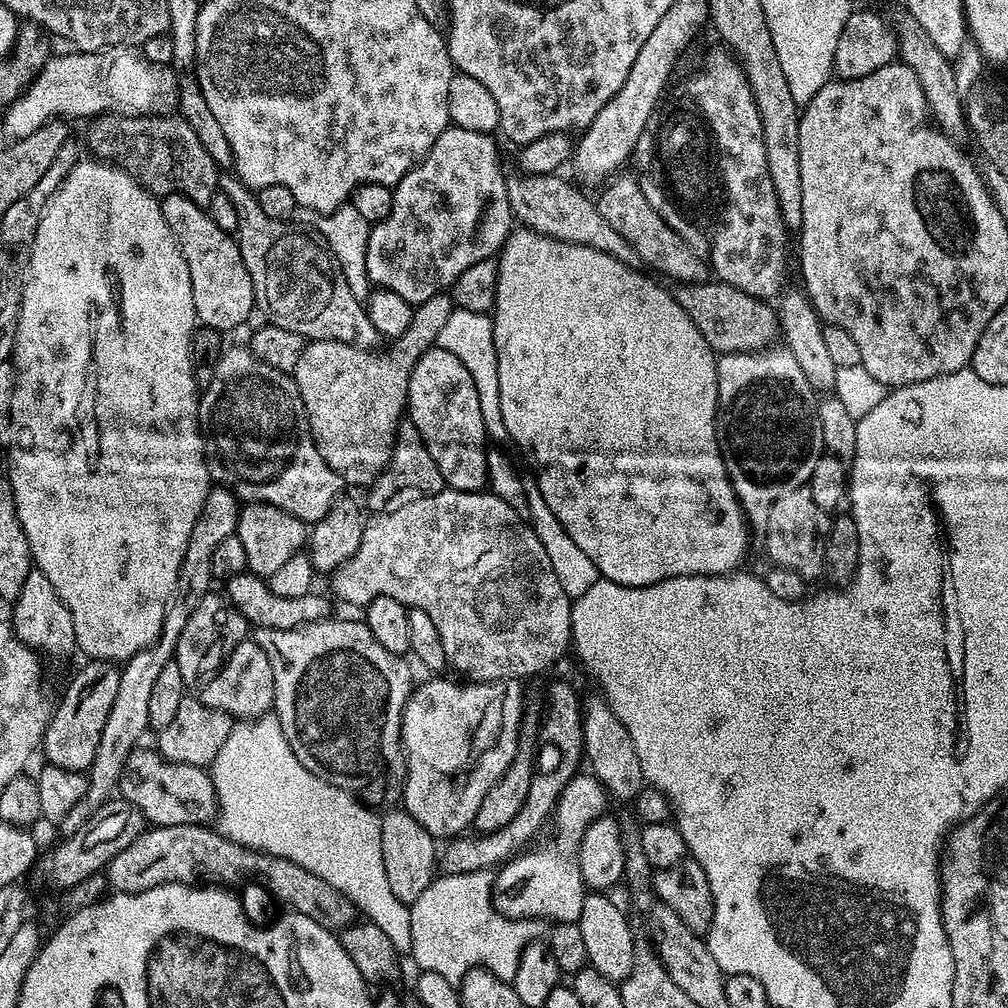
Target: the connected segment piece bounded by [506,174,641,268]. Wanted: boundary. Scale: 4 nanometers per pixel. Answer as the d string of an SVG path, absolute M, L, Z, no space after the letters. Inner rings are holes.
M509 175L506 183L508 186L508 201L512 207L512 215L525 228L540 232L562 242L570 242L578 246L590 246L594 250L602 250L602 254L610 254L610 258L618 258L631 268L640 268L638 254L610 222L602 218L596 200L588 197L586 193L579 192L577 185L571 179L563 180L563 175L529 176Z

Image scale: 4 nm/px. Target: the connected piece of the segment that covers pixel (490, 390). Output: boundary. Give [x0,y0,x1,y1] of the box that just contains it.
[435,308,507,441]

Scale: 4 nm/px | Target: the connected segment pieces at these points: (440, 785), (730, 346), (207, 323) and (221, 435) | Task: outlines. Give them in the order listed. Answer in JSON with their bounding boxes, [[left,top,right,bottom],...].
[[400,678,526,838],[674,282,780,354],[160,194,256,334],[200,347,342,526]]

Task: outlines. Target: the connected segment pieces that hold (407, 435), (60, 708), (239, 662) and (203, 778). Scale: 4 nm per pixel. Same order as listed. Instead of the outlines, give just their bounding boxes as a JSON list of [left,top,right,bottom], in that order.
[[366,418,446,514],[42,659,120,773],[198,638,274,722],[119,746,217,826]]

